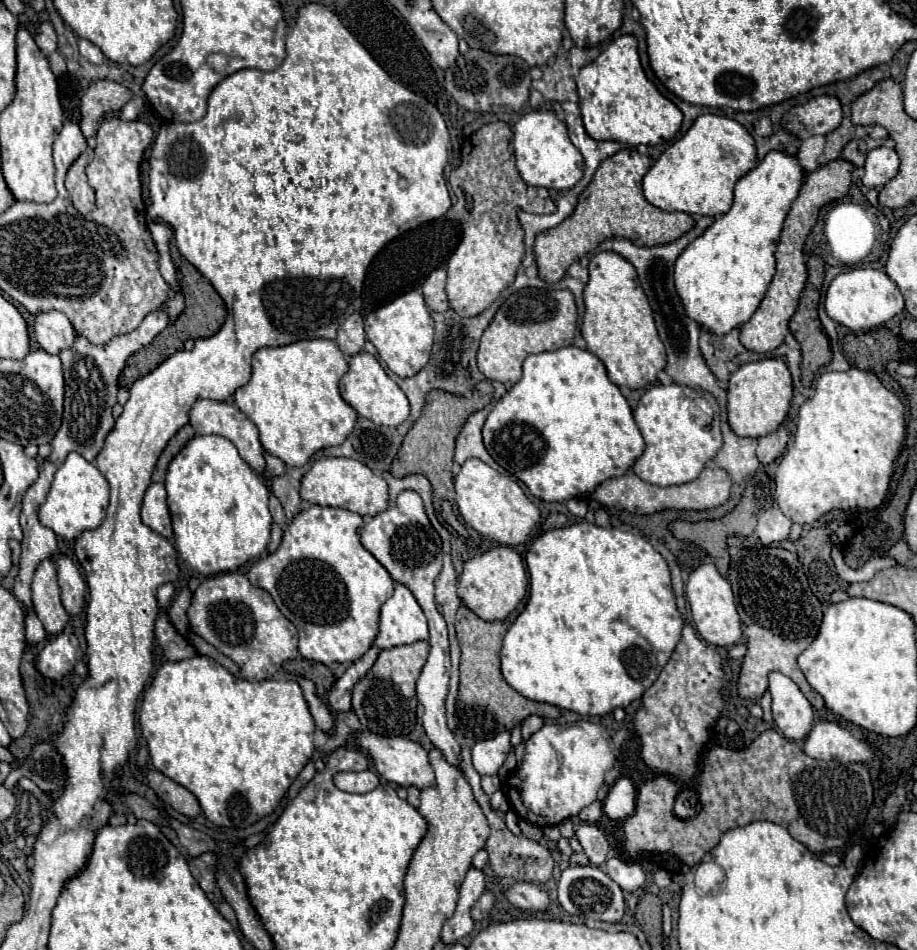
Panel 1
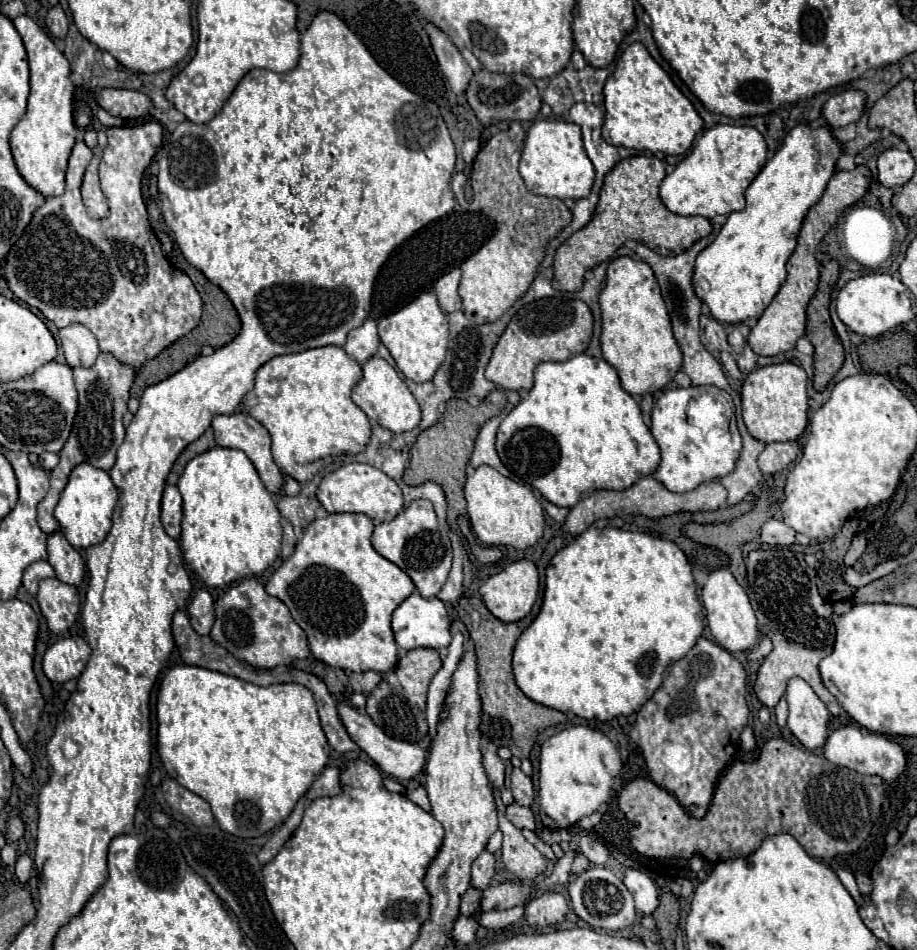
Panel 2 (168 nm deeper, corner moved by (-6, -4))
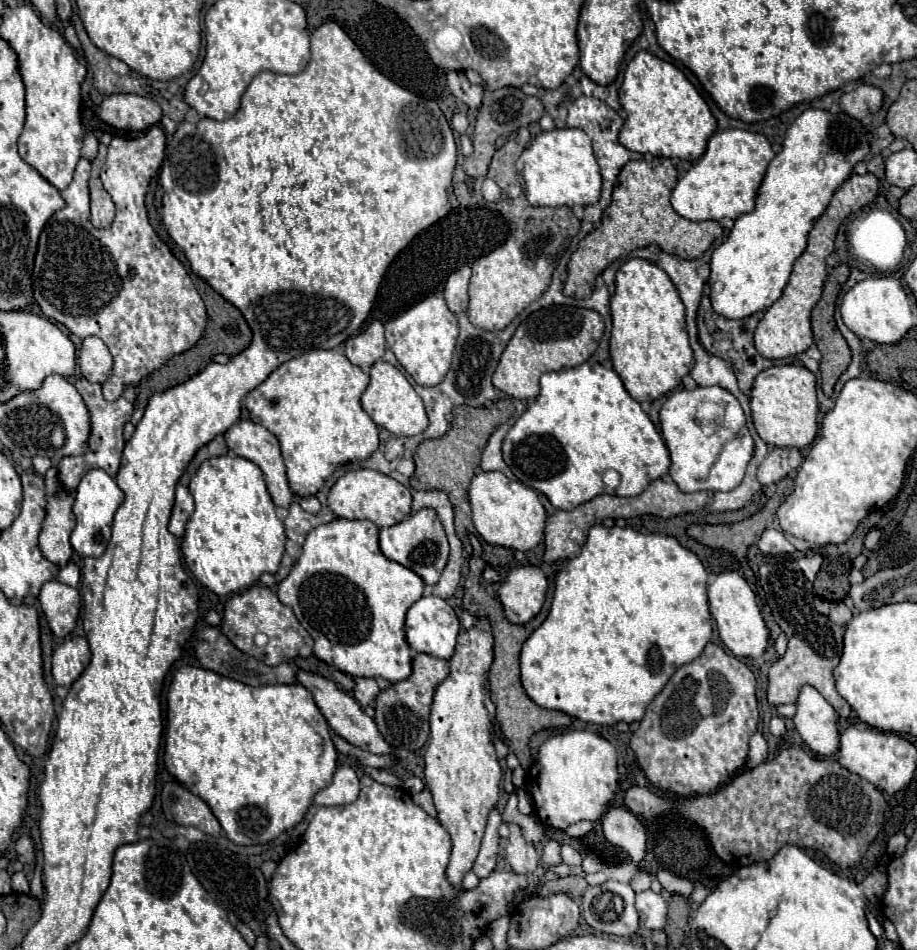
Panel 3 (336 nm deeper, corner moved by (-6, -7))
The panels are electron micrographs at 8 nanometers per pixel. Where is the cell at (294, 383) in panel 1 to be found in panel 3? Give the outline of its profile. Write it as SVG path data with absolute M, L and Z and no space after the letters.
M317 349L279 365L259 387L247 395L245 407L251 415L251 421L267 427L281 443L287 479L297 497L315 495L339 465L365 461L379 449L379 429L361 407L361 393L367 389L367 385L369 377L357 365L349 363L341 351Z

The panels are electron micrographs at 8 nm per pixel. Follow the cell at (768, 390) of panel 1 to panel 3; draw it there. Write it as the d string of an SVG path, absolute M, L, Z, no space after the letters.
M783 365L761 371L751 391L751 417L759 437L773 447L803 449L817 437L817 387L815 375L803 365Z

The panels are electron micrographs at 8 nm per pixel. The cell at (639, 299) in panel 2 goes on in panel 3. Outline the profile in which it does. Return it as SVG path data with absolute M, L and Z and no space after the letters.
M635 257L635 259L629 259L625 265L621 265L621 269L617 271L615 285L617 289L615 289L615 295L611 297L613 329L611 329L611 349L609 349L613 367L619 373L627 393L635 401L659 399L669 391L673 391L695 365L693 351L689 347L687 327L685 327L685 305L669 275L647 259Z

